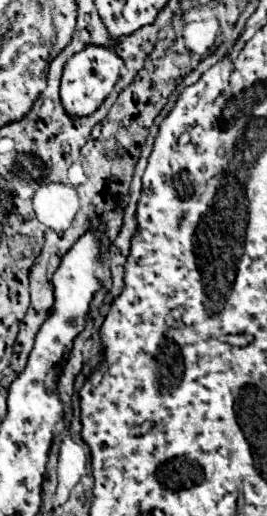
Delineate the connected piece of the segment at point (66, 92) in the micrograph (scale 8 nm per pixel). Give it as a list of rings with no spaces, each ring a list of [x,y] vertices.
[[[86,46],[82,52],[72,56],[64,68],[62,84],[60,84],[60,98],[66,112],[74,118],[92,114],[104,102],[104,98],[112,92],[114,84],[120,78],[120,68],[122,68],[122,60],[110,48]]]

